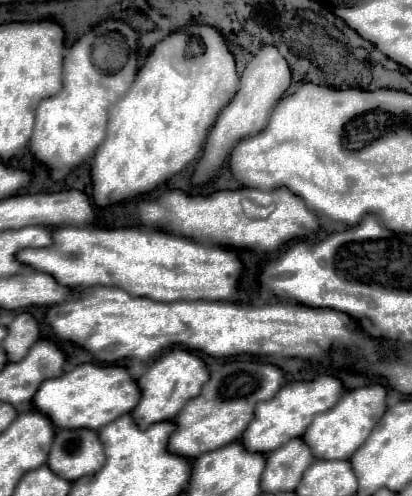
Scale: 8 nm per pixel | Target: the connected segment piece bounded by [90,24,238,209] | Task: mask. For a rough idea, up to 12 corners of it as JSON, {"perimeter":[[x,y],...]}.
{"perimeter":[[212,26],[154,46],[110,108],[97,209],[198,158],[238,90]]}

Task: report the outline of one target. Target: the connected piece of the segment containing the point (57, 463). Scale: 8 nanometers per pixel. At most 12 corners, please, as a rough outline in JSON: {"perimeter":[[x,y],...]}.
{"perimeter":[[58,430],[48,468],[78,480],[106,462],[94,430]]}

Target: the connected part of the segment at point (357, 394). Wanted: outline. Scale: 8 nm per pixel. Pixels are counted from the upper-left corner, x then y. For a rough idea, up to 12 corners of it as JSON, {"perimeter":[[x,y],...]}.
{"perimeter":[[380,384],[344,392],[302,434],[316,460],[348,460],[386,412]]}

